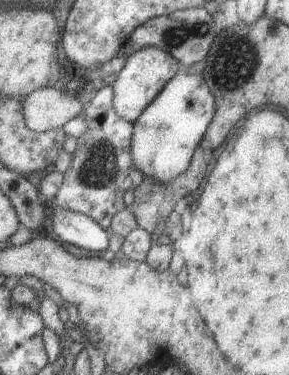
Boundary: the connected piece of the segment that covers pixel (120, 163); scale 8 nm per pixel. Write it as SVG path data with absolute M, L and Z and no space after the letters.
M103 87L84 104L81 115L87 122L87 130L77 139L71 166L65 171L64 185L53 201L55 207L86 213L106 230L113 226L118 213L129 208L124 203L126 191L135 190L145 178L132 155L135 123L118 115L114 101L114 87Z

